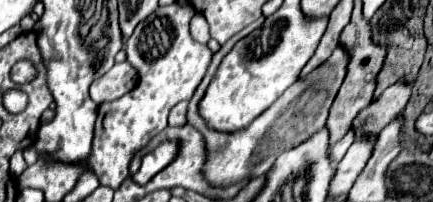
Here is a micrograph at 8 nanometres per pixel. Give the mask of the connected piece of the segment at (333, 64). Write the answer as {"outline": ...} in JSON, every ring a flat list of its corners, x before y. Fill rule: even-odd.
{"outline":[[261,16,253,22,246,30,238,32,236,36,232,36,222,48,220,52,214,54,212,64,206,72,206,78,202,80,202,84,196,88,190,104,188,104,188,122,194,124,202,134,204,134,205,145,208,148,208,160,203,166,203,174,206,180,212,186,230,186,242,178,248,176,264,176,270,170,270,164,274,164,274,160,278,158,278,154,294,148,296,144,302,144,302,140,306,140,308,136,312,136,314,132,318,132,318,128,322,128,326,124,328,118,328,110,340,90,340,84,346,76,346,66,350,62,350,54,346,52,346,48,342,44,338,44,334,48,334,52,330,54,330,58,326,62,322,62,318,68,314,68,312,72,308,72,306,76,302,76,302,80,298,80,296,84,292,84,268,110,264,110,264,114,260,114,258,118,254,118,254,122,248,128,224,134,224,132,216,132,210,130,204,122,204,118,198,112,198,104,202,100,202,96,206,94,206,88,210,84,210,80,216,74,216,68,220,66,222,58,228,54,228,50,246,34,260,28,264,23,265,17]]}

